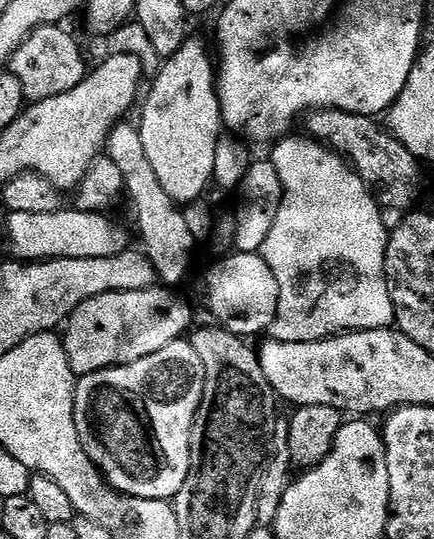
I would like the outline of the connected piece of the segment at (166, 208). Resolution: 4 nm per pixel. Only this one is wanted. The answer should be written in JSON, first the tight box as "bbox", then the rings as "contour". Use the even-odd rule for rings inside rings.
{"bbox":[105,123,197,287],"contour":[[[120,123],[115,126],[114,131],[107,136],[105,146],[105,155],[117,163],[118,170],[121,171],[123,188],[126,196],[131,196],[131,209],[135,212],[135,225],[139,228],[139,237],[143,240],[141,245],[142,252],[146,253],[147,258],[151,261],[152,267],[155,268],[156,278],[164,286],[176,287],[191,273],[191,260],[195,257],[197,243],[193,239],[193,234],[189,231],[185,223],[185,215],[182,208],[169,195],[165,195],[165,189],[157,180],[157,175],[153,172],[153,167],[149,164],[149,159],[145,155],[145,143],[141,143],[141,135],[134,124]]]}

